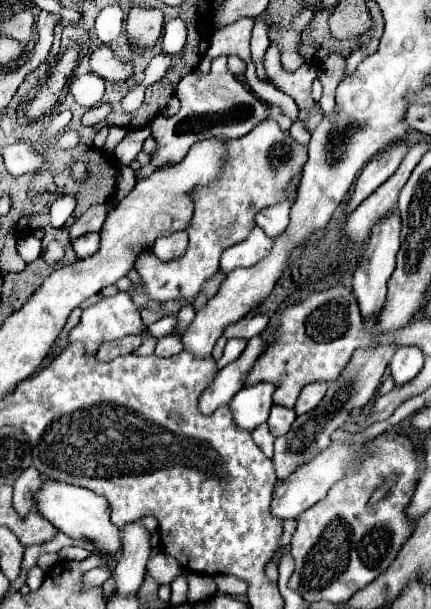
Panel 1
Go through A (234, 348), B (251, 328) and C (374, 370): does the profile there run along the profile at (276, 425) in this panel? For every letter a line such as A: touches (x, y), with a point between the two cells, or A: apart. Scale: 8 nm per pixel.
A: apart
B: apart
C: touches (288, 429)

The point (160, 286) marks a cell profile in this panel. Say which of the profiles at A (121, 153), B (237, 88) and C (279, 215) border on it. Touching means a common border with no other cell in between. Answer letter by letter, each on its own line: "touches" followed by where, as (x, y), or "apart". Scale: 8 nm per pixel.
A: apart
B: touches (249, 130)
C: touches (269, 206)

